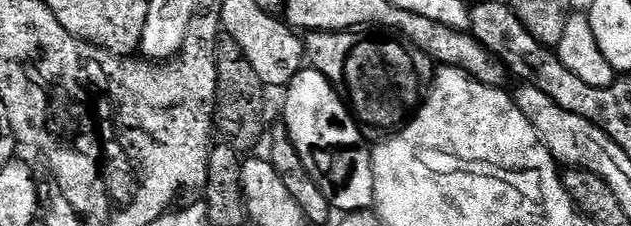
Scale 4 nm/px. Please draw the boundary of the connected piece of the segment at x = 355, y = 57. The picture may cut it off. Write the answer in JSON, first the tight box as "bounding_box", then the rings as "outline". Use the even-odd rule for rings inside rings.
{"bounding_box":[339,39,423,130],"outline":[[[357,39],[354,45],[349,47],[344,69],[339,74],[342,85],[340,88],[343,90],[344,102],[349,106],[349,112],[362,126],[396,130],[410,120],[411,114],[422,100],[423,85],[421,89],[421,73],[417,70],[416,59],[413,58],[414,50],[404,40],[396,40]]]}

